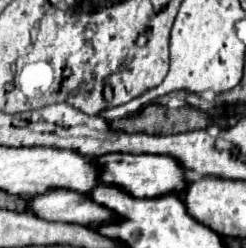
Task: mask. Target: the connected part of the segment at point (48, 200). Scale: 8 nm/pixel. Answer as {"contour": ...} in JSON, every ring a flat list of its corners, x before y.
{"contour":[[56,189,44,195,32,197,32,211,46,221,62,221,94,227,98,221,110,221,110,209,102,209,102,205,94,205,88,195]]}

